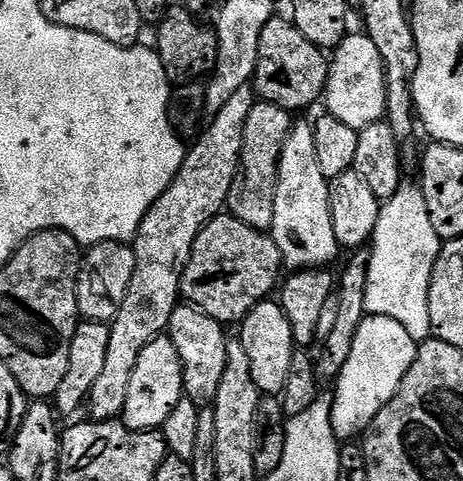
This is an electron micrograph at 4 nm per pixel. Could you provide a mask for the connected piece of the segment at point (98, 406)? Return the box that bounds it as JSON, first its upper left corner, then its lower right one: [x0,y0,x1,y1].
[86,84,257,421]

